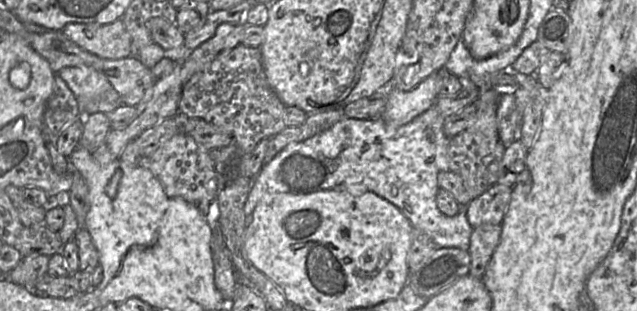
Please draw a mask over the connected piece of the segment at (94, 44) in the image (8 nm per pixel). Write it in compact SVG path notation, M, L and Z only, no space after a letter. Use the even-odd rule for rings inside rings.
M122 19L109 24L69 23L61 31L100 58L121 59L132 55L132 39Z

